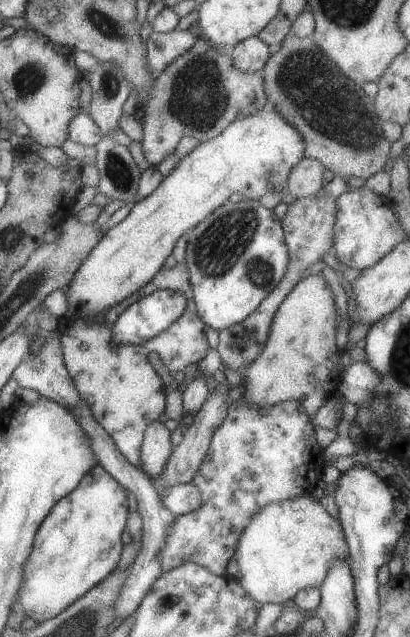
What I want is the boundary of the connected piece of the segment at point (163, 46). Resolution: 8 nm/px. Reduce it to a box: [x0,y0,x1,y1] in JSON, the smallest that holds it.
[146,29,197,78]

